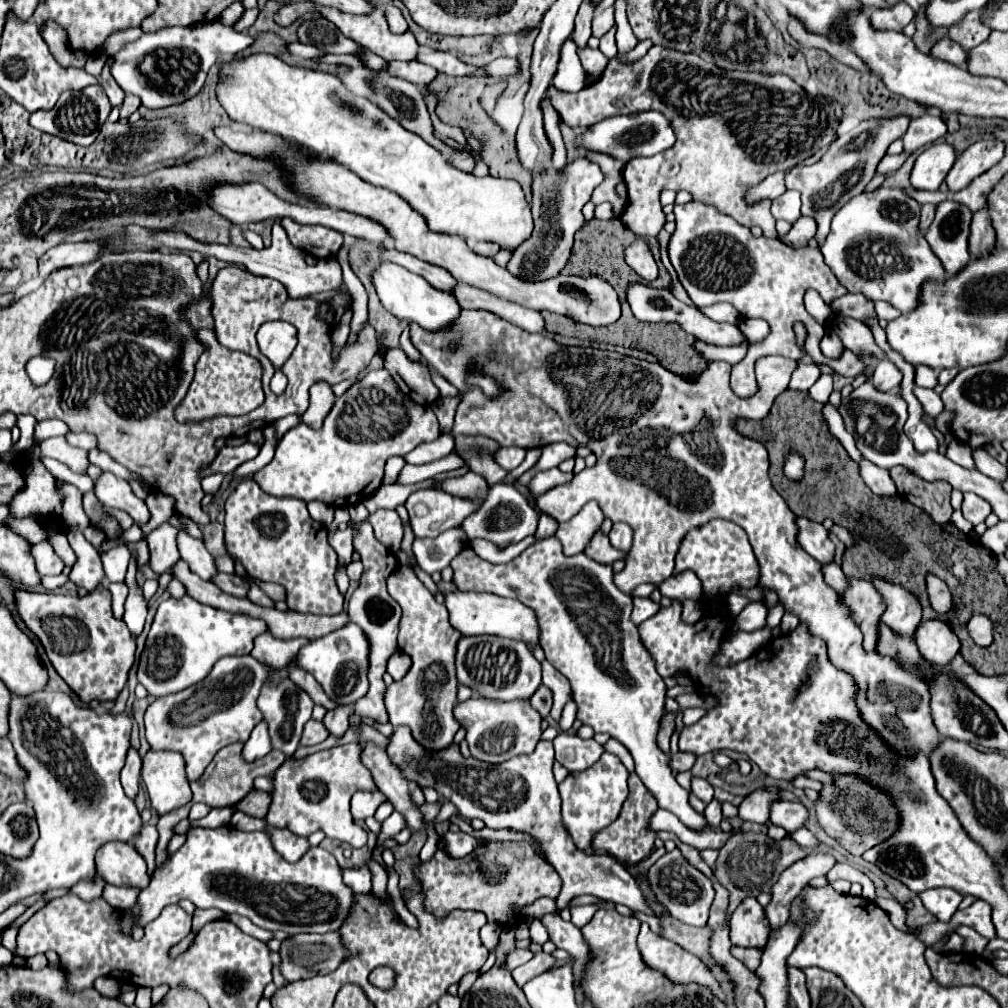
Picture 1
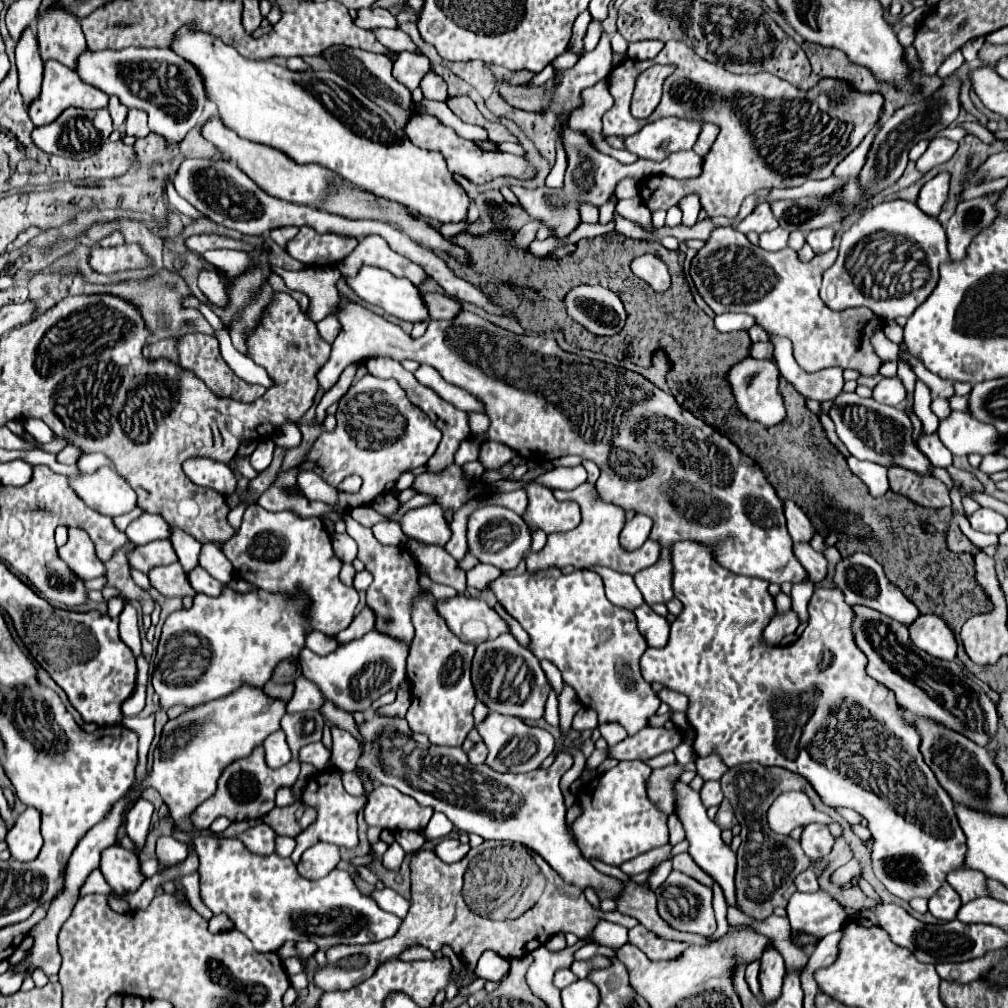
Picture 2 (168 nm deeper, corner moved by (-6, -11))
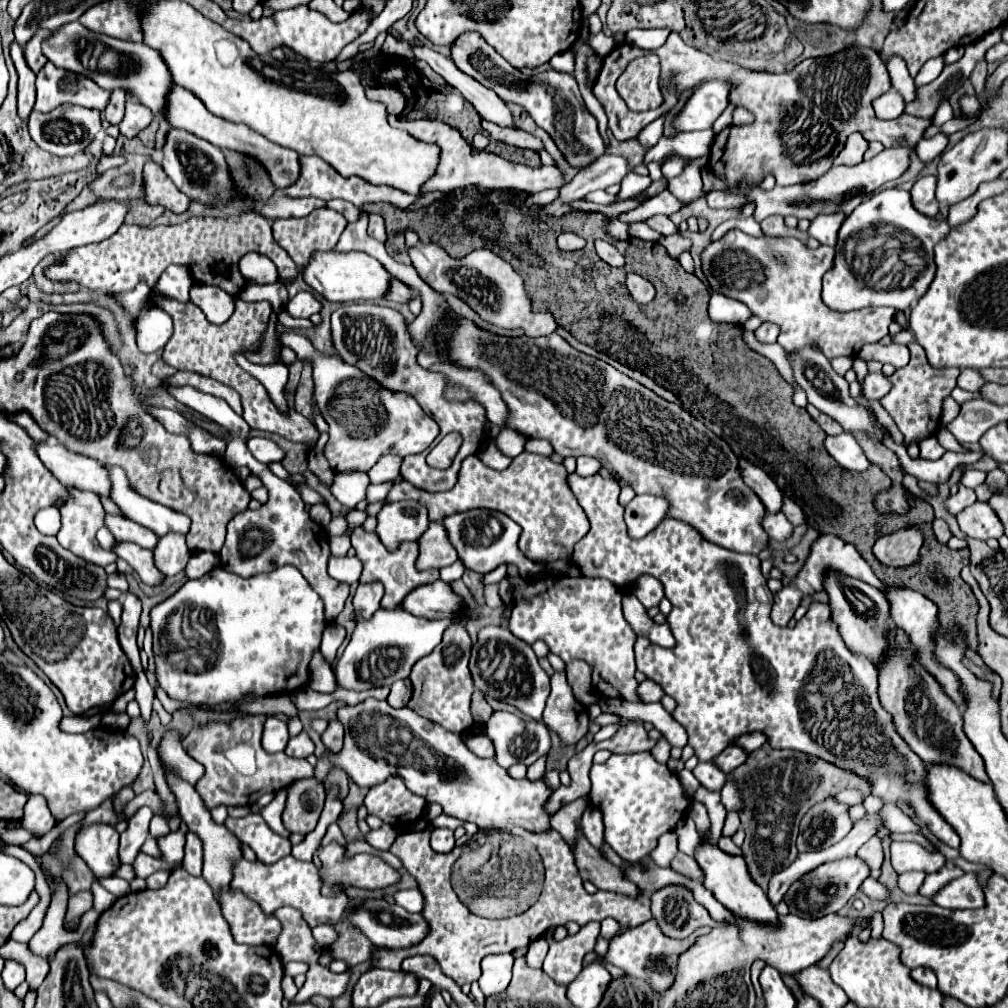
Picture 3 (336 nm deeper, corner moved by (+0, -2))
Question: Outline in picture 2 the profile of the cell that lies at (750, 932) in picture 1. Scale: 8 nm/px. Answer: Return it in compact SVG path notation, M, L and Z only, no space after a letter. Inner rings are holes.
M768 946L760 956L760 986L764 994L764 1002L776 1000L778 992L782 988L782 976L784 976L784 958L774 946Z

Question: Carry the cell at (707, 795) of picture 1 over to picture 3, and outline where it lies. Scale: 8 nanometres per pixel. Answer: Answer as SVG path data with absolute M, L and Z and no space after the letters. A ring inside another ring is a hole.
M698 763L692 773L710 791L720 791L726 783L726 775L714 763Z

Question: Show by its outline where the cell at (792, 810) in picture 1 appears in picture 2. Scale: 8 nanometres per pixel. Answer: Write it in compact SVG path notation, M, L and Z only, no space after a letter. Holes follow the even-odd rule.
M808 824L802 830L800 844L808 858L818 858L832 850L834 836L828 832L828 828L824 824Z

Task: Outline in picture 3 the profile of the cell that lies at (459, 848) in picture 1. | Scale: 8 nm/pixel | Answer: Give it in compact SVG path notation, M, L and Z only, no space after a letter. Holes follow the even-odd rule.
M432 829L432 849L448 853L454 849L454 833L450 829Z

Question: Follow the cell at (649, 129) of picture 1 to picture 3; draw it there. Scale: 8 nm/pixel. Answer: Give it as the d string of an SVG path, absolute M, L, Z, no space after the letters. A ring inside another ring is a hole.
M710 81L696 89L688 99L682 113L674 119L678 131L702 131L712 129L714 121L730 103L730 85L728 81Z

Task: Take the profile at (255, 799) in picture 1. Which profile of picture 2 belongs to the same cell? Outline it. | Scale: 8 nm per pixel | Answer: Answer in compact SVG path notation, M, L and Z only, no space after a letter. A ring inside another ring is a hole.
M298 802L286 808L276 806L266 816L262 816L262 822L282 836L296 836L302 828L306 828L306 824L310 824L310 820L314 820L314 810L302 808Z

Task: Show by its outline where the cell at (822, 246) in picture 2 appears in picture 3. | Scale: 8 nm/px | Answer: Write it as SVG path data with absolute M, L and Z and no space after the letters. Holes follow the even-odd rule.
M842 211L832 213L832 215L818 215L818 217L812 221L808 233L810 233L814 239L818 239L822 245L834 247L834 245L836 245L838 229L840 229L840 225L842 225L844 219L846 219L846 215L844 215Z

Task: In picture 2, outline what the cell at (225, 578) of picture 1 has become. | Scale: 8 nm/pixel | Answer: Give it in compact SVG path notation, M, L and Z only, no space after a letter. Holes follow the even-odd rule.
M196 568L194 572L188 574L188 580L196 592L208 594L208 596L220 596L224 590L224 584L212 578L204 568Z

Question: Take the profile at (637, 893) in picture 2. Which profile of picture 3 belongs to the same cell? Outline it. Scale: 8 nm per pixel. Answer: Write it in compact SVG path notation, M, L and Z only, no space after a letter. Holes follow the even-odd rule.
M582 829L578 831L572 855L574 855L576 867L580 871L580 877L584 881L594 883L598 889L624 893L624 895L632 895L632 897L636 897L640 893L634 883L628 883L628 879L624 879L624 873L620 871L620 867L610 865L600 855L600 851L588 843Z

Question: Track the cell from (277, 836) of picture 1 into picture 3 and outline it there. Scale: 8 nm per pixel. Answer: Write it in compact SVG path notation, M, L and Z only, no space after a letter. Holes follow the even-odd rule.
M330 843L324 849L320 849L318 853L320 857L320 875L322 875L323 886L321 893L325 896L333 896L339 890L344 893L348 887L360 887L360 889L384 889L388 885L394 885L400 881L400 871L396 871L394 867L390 867L384 859L380 859L378 855L370 855L370 853L362 853L362 855L354 855L354 857L346 857L346 847L338 845L338 843Z

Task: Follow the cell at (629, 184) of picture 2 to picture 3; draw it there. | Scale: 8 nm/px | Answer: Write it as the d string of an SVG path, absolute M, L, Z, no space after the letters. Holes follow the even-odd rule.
M602 155L594 163L590 163L586 169L580 169L580 173L564 187L560 189L560 199L546 205L544 213L562 215L566 213L566 207L574 199L582 199L592 191L606 189L610 185L616 185L622 181L622 177L628 173L628 159L620 155Z

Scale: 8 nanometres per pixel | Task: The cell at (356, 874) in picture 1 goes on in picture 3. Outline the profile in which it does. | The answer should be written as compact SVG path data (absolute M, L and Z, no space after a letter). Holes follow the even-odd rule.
M408 889L408 891L398 891L394 895L396 903L404 907L408 913L420 913L424 909L424 895L418 889Z

